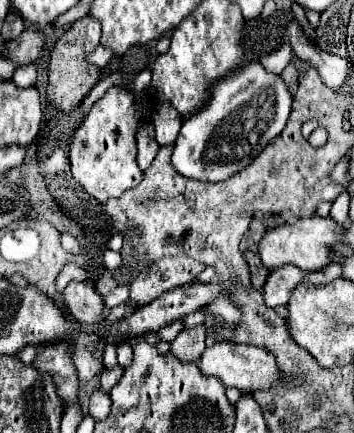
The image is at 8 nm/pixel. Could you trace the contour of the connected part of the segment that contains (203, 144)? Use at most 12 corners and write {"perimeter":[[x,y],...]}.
{"perimeter":[[259,62],[189,114],[171,164],[241,172],[287,124],[291,94]]}

